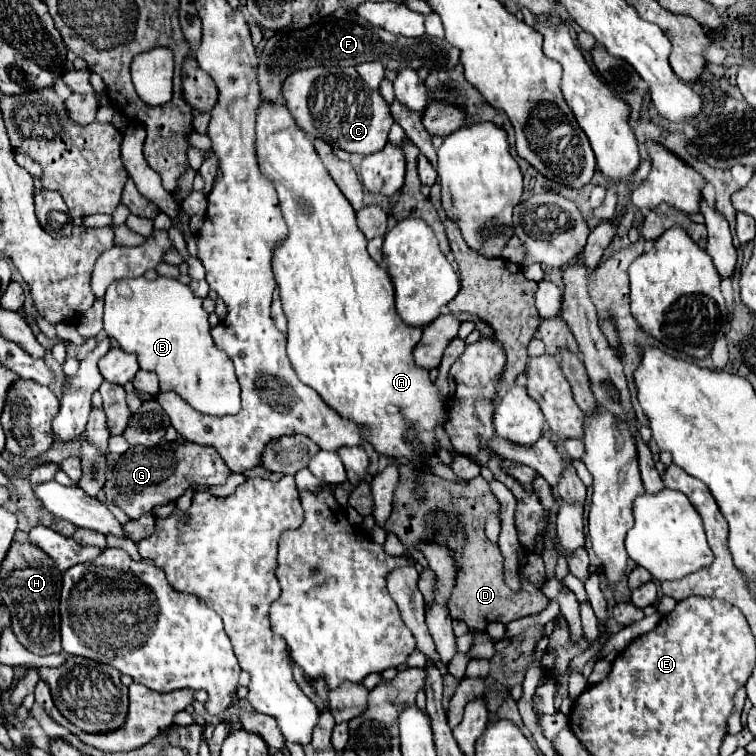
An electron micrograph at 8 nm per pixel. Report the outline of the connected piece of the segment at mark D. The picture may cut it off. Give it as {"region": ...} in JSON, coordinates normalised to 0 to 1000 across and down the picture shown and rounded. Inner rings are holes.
{"region":[[[532,615],[529,639],[519,665],[519,681],[508,694],[511,702],[526,708],[542,734],[550,734],[553,718],[579,718],[595,726],[606,755],[590,803],[598,819],[614,821],[624,835],[643,835],[643,827],[648,821],[661,821],[669,827],[680,819],[688,819],[690,813],[717,811],[728,798],[728,792],[690,761],[688,782],[677,782],[669,774],[667,737],[661,731],[661,724],[659,718],[651,718],[640,705],[640,692],[651,679],[661,681],[661,665],[651,655],[643,634],[630,631],[616,642],[608,642]],[[553,649],[558,652],[558,657],[548,655]]]}

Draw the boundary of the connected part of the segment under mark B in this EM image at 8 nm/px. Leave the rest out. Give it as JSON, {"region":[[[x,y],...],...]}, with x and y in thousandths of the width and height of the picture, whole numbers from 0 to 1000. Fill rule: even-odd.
{"region":[[[230,366],[193,369],[156,369],[148,372],[138,396],[138,438],[156,451],[156,456],[172,467],[177,464],[185,488],[204,491],[212,501],[212,517],[230,517],[257,541],[272,549],[310,549],[317,544],[317,512],[310,493],[310,483],[299,467],[283,459],[278,446],[275,414],[267,409],[267,396],[259,396],[246,374]]]}

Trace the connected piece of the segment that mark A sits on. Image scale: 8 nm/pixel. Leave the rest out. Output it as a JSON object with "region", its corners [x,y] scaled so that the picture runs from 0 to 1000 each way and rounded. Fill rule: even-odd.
{"region":[[[352,131],[344,134],[341,147],[339,147],[339,189],[336,189],[336,197],[339,197],[339,208],[341,208],[341,218],[344,218],[347,231],[352,237],[357,237],[362,242],[362,247],[365,247],[365,255],[368,255],[368,263],[370,263],[370,276],[373,276],[373,284],[378,290],[378,298],[381,298],[381,313],[373,316],[360,332],[360,356],[362,356],[365,374],[368,374],[368,382],[370,382],[373,409],[376,409],[376,417],[381,422],[381,472],[384,472],[384,480],[386,480],[392,496],[407,512],[413,512],[447,549],[460,552],[460,554],[471,557],[479,565],[484,562],[487,565],[484,581],[500,599],[508,599],[508,602],[513,602],[513,604],[519,604],[524,610],[532,610],[532,612],[537,612],[537,610],[542,610],[542,612],[561,612],[561,604],[574,602],[574,597],[577,597],[577,591],[574,591],[574,565],[579,560],[590,557],[590,536],[582,528],[577,509],[569,504],[566,491],[563,488],[553,488],[548,483],[548,475],[545,475],[545,462],[556,451],[561,435],[558,433],[542,433],[526,419],[524,406],[521,406],[521,377],[519,377],[519,369],[511,361],[511,356],[505,356],[487,337],[487,332],[484,332],[484,313],[474,303],[474,295],[471,295],[471,279],[463,276],[463,269],[458,266],[458,261],[452,261],[452,255],[447,255],[447,245],[442,245],[442,237],[437,234],[437,229],[431,229],[431,221],[426,218],[426,213],[423,213],[423,208],[421,208],[421,202],[415,197],[415,189],[410,184],[405,184],[405,176],[399,171],[394,171],[389,155],[384,155],[384,147],[378,144],[376,136],[360,136],[360,134],[352,134]]]}

